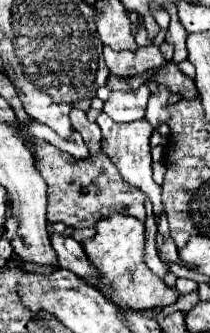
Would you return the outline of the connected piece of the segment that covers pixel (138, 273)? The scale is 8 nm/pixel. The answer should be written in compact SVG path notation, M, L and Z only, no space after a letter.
M109 215L99 219L95 225L95 237L83 243L87 259L95 265L99 279L93 281L93 287L99 289L109 301L119 305L121 309L145 311L153 307L167 307L179 299L179 291L167 287L163 279L153 275L143 261L143 245L145 245L145 227L137 219L125 215Z

